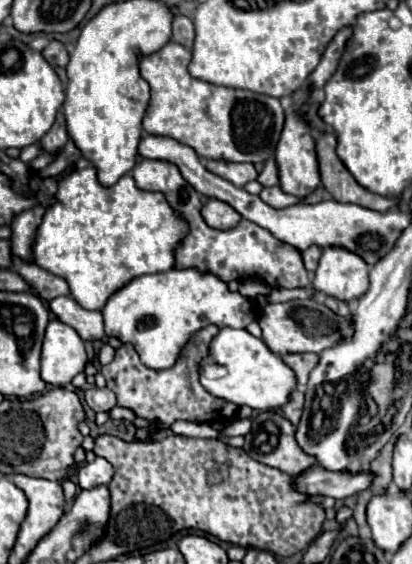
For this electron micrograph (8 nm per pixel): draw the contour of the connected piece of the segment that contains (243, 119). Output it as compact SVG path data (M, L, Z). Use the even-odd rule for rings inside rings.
M168 42L154 54L140 56L140 76L150 84L150 104L144 116L144 130L152 136L168 136L190 146L200 158L262 164L274 156L284 110L278 98L250 90L216 86L188 74L190 50L178 42Z

